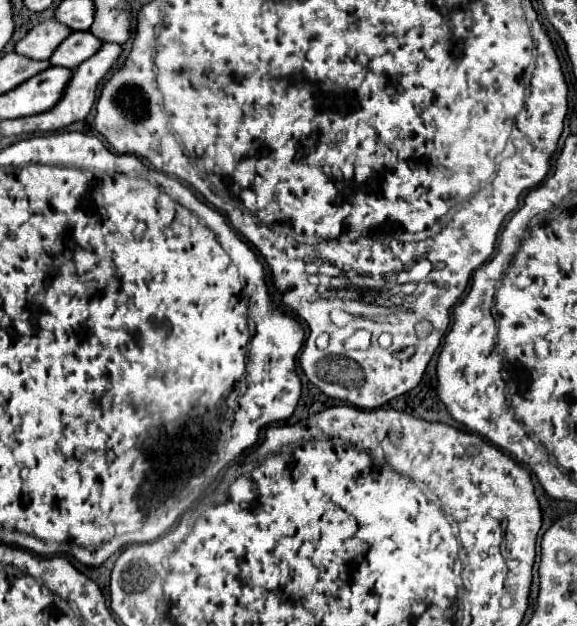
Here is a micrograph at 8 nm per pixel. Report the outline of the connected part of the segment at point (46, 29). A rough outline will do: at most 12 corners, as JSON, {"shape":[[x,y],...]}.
{"shape":[[62,22],[36,24],[16,52],[48,60],[72,34]]}

